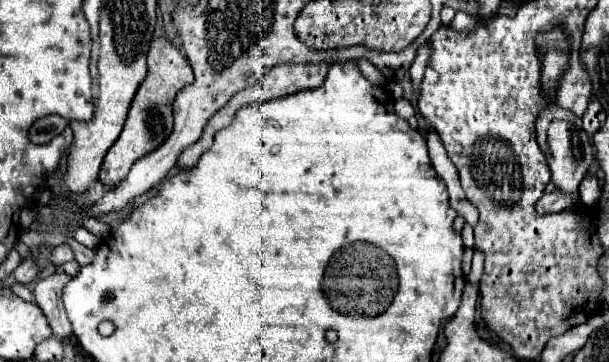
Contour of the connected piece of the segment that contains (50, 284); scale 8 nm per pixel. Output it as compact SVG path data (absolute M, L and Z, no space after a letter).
M56 273L56 275L50 275L46 279L36 281L36 285L32 289L36 305L48 317L52 333L58 339L64 339L64 337L72 335L72 325L70 325L70 321L66 317L66 311L64 311L64 305L62 305L62 289L70 279L72 277L66 275L66 273Z

